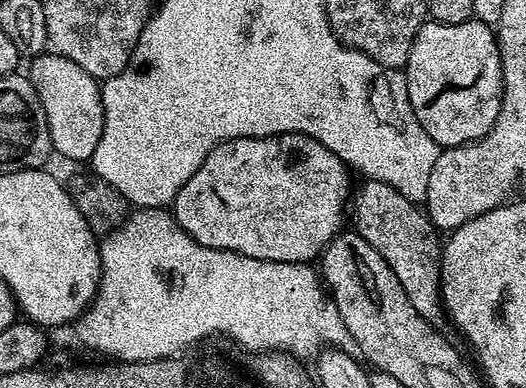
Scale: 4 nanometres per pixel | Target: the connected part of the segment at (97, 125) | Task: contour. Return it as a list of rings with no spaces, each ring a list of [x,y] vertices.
[[[57,53],[33,56],[29,63],[28,78],[40,97],[40,105],[48,121],[51,148],[66,159],[89,161],[104,129],[104,105],[99,80],[84,73],[76,61],[68,61],[68,57]]]

